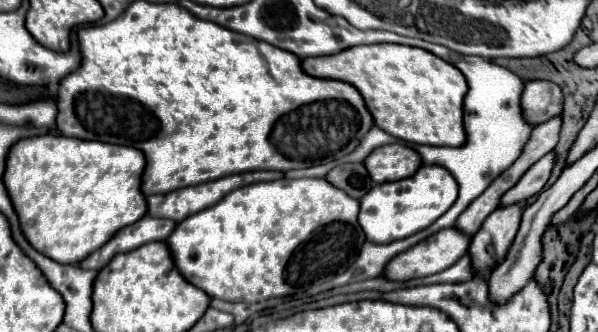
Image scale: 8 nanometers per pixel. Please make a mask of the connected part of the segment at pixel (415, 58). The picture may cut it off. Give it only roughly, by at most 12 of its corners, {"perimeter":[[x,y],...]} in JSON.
{"perimeter":[[402,44],[304,58],[352,84],[374,126],[430,146],[464,144],[466,78]]}

